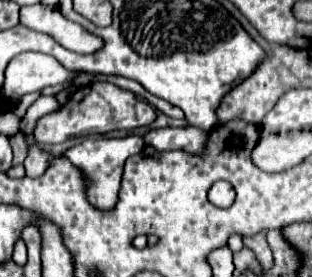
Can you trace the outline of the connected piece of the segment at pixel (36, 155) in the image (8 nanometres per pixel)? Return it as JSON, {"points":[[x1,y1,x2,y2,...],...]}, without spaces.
{"points":[[27,135,27,141,28,145,30,145,30,153,28,153,26,161,24,161,26,175,28,175,28,177,38,177,38,175,42,175,42,173,46,171,46,167,48,167,46,163,48,163,52,157,40,151,33,135]]}

